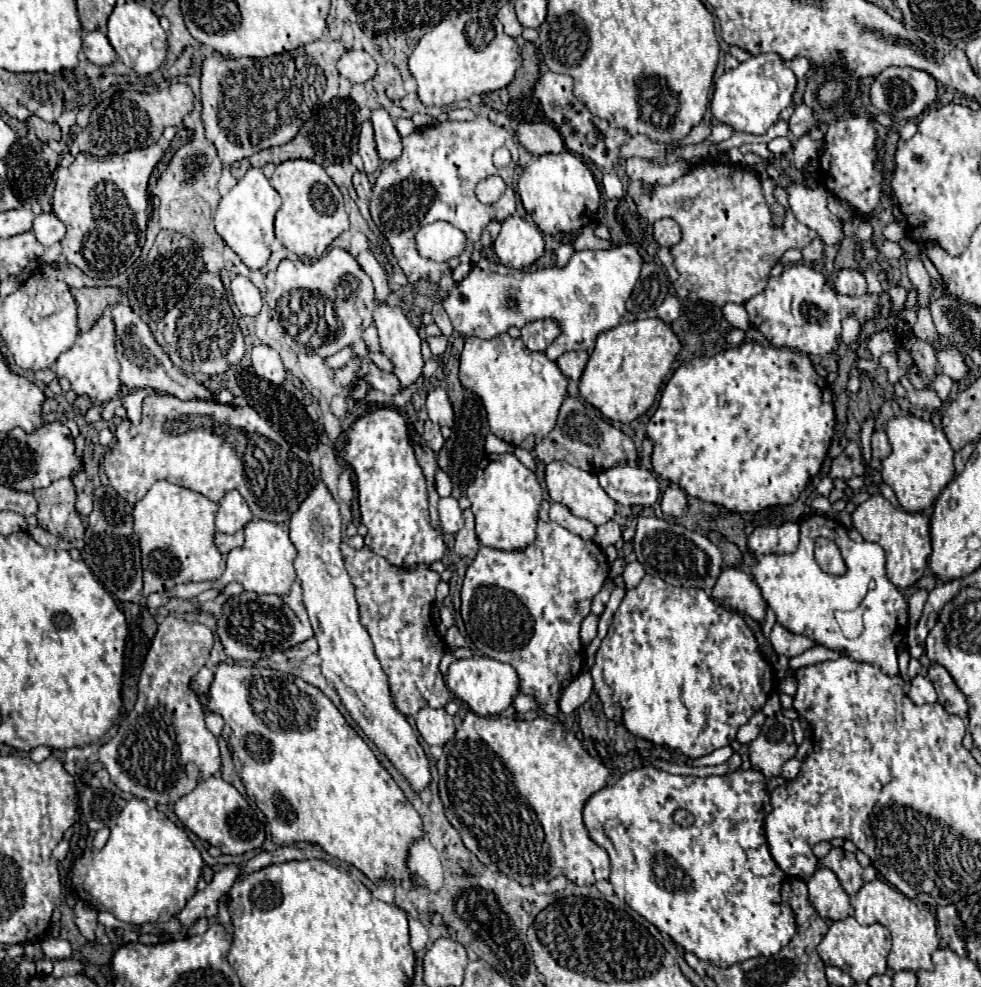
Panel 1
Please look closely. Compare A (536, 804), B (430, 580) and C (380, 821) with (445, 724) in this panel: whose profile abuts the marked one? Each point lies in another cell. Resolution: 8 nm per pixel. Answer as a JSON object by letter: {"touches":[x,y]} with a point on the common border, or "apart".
{"A":{"touches":[451,738]},"B":{"touches":[429,706]},"C":"apart"}

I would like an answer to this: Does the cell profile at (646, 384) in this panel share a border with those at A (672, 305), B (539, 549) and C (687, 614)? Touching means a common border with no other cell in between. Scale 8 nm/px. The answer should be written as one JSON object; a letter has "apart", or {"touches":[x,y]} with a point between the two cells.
{"A":{"touches":[659,319]},"B":"apart","C":"apart"}

